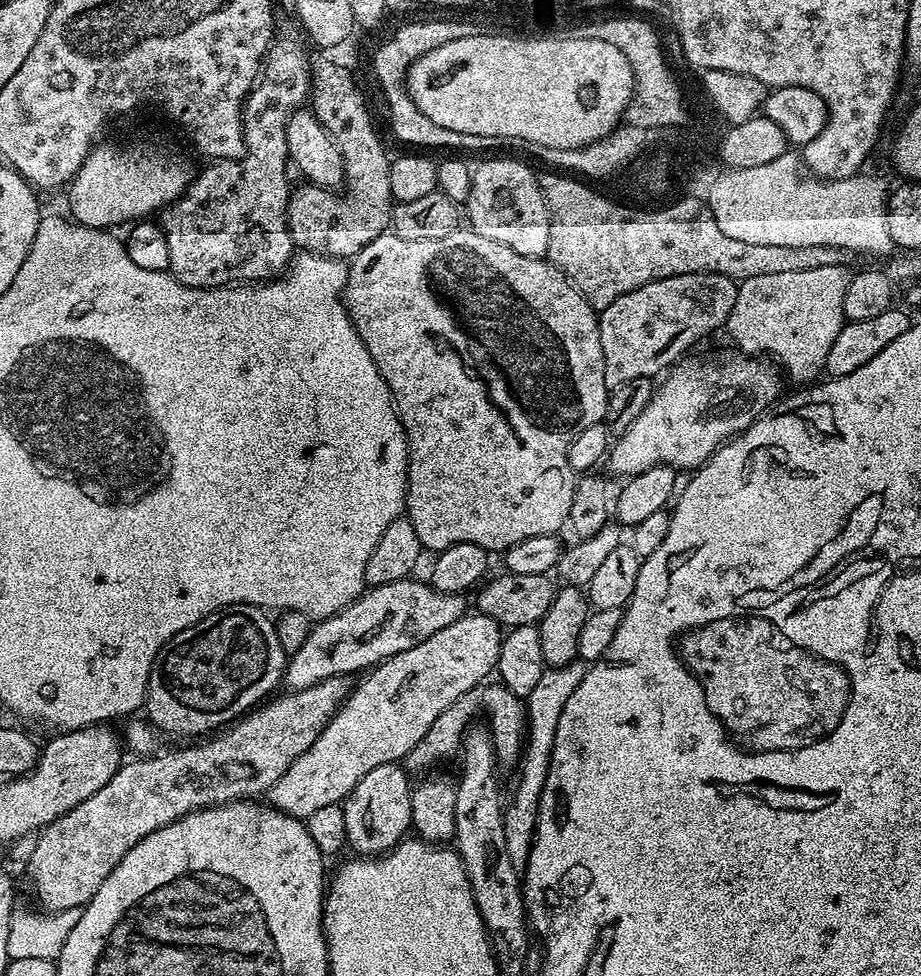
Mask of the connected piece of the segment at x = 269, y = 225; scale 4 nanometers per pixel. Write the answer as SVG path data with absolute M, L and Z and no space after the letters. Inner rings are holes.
M284 36L273 39L267 54L264 56L264 66L260 69L260 79L252 87L248 99L244 102L244 147L246 149L241 160L218 160L209 163L209 168L204 168L200 173L195 173L194 179L189 183L185 192L181 194L173 204L168 205L159 213L158 223L166 234L166 246L170 246L170 272L181 284L188 288L218 288L221 286L239 286L245 284L263 284L267 281L277 279L288 271L294 259L294 245L292 235L288 229L288 168L290 172L290 161L288 159L288 147L286 146L286 126L288 119L297 109L303 109L309 103L312 91L312 64L308 60L308 52L292 36Z

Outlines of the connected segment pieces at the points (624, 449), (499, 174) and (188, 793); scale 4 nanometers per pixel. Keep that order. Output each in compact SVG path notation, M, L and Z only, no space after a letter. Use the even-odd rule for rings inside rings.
M747 354L735 355L728 356L725 360L685 359L677 363L663 377L665 380L653 391L651 402L646 406L646 410L642 410L642 414L638 414L638 418L634 420L634 426L630 426L630 430L626 430L611 445L606 457L606 465L608 464L609 468L607 471L613 477L627 478L642 474L659 464L666 464L677 470L683 470L683 468L695 470L701 464L707 464L708 459L721 446L739 436L755 420L765 415L773 407L771 404L780 396L781 369L768 358L757 358Z
M484 160L472 168L472 189L466 201L471 231L494 238L518 254L547 257L550 246L550 214L537 173L520 160Z
M347 675L335 676L297 692L285 691L285 696L277 695L268 702L270 704L257 707L203 742L189 743L192 744L189 748L178 748L174 752L161 751L151 756L132 758L129 764L128 761L121 763L114 778L110 778L110 782L106 782L106 786L102 786L98 794L90 794L86 802L78 802L78 806L41 828L35 837L36 845L28 856L28 880L32 883L32 892L36 895L37 902L40 903L37 905L45 912L64 912L68 908L83 909L84 905L94 898L94 894L98 894L102 882L110 878L118 862L126 859L132 848L142 843L151 832L162 830L166 825L181 820L186 814L196 812L199 808L263 797L332 721L332 716L354 687L353 681L348 680L351 679Z

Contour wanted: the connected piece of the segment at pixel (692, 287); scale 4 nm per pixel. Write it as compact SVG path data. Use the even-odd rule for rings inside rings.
M703 272L662 278L658 281L658 286L639 288L619 296L613 304L603 309L600 320L604 373L609 389L630 382L634 378L652 378L655 377L655 372L663 373L669 367L668 359L672 359L672 362L679 361L691 344L698 343L703 336L710 335L715 328L723 329L730 318L730 310L734 310L737 287L737 281L729 276Z

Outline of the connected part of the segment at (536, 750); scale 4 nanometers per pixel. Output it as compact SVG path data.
M579 658L571 660L566 666L545 667L538 686L534 686L534 690L530 690L526 698L526 743L515 769L516 785L512 788L512 797L507 797L504 806L506 850L510 850L510 862L514 862L517 870L523 870L528 865L532 842L536 838L536 814L540 811L540 795L548 777L548 767L554 750L554 736L558 734L562 710L565 709L570 694L578 690L578 682L586 678L588 670L589 665Z

